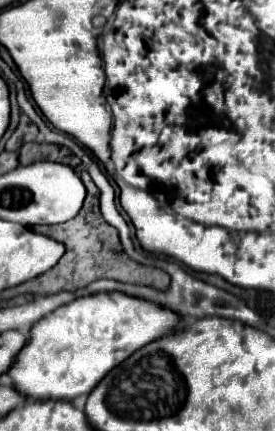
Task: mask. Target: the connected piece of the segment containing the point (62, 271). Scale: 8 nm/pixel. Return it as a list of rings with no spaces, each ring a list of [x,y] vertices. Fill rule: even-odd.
[[[87,170],[81,172],[81,180],[83,180],[83,184],[87,188],[87,196],[89,196],[89,190],[93,190],[93,198],[97,198],[97,200],[95,202],[85,200],[81,212],[73,220],[69,220],[65,224],[35,226],[33,228],[35,232],[41,232],[41,234],[51,236],[57,242],[65,244],[65,254],[57,262],[57,266],[29,282],[29,292],[33,292],[33,294],[53,294],[53,292],[59,292],[59,290],[77,290],[77,288],[83,288],[83,286],[87,286],[87,284],[91,284],[95,280],[95,268],[97,268],[97,262],[95,262],[97,256],[95,254],[99,250],[103,250],[101,248],[101,234],[107,230],[107,222],[103,220],[103,216],[99,212],[99,188],[95,186],[91,176],[87,174]]]

